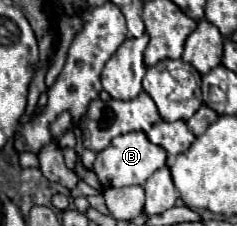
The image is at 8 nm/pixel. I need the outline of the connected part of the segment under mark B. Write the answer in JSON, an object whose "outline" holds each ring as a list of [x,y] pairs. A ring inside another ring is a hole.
{"outline":[[[131,131],[131,133],[115,137],[109,143],[109,147],[105,147],[103,151],[97,153],[97,159],[93,163],[93,173],[97,175],[103,189],[125,187],[125,185],[143,185],[147,181],[147,177],[151,177],[157,169],[161,169],[165,165],[165,159],[167,159],[167,153],[161,147],[153,145],[143,131]]]}

